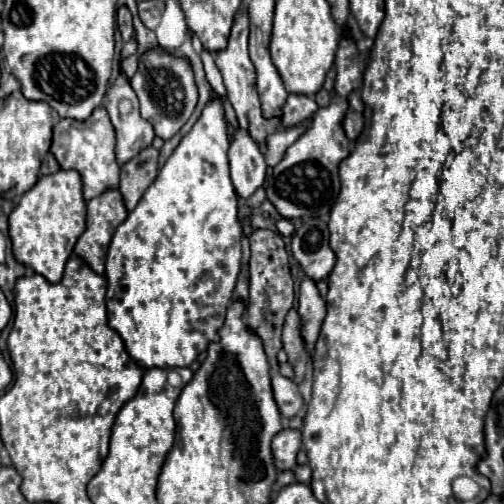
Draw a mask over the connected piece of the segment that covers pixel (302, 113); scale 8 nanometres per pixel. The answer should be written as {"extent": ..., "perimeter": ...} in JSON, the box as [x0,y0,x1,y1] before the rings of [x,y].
{"extent":[283,93,319,129],"perimeter":[[[291,93],[283,107],[283,127],[289,129],[289,127],[313,117],[317,109],[319,109],[319,105],[315,103],[315,97]]]}

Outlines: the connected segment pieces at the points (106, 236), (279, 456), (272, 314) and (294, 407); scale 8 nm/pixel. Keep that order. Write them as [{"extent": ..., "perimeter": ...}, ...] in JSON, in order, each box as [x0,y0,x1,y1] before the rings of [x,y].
[{"extent":[75,189,127,275],"perimeter":[[[107,189],[99,197],[87,201],[87,229],[75,243],[75,255],[89,263],[89,267],[105,275],[107,247],[115,229],[127,219],[127,207],[119,189]]]},{"extent":[273,429,301,471],"perimeter":[[[283,429],[273,437],[273,459],[277,471],[295,469],[295,457],[301,447],[301,431]]]},{"extent":[247,229,293,371],"perimeter":[[[255,229],[249,235],[251,243],[251,261],[249,261],[249,271],[251,271],[251,289],[249,289],[249,307],[247,307],[247,325],[263,339],[263,347],[269,359],[269,365],[273,371],[279,369],[277,365],[277,353],[283,347],[281,345],[281,327],[285,321],[285,315],[293,307],[293,279],[289,273],[289,263],[287,263],[287,251],[281,233],[271,231],[271,229]]]},{"extent":[271,375,303,419],"perimeter":[[[273,375],[271,383],[273,383],[273,393],[275,393],[275,401],[279,405],[281,415],[285,419],[295,417],[301,411],[301,407],[303,407],[303,399],[301,399],[299,387],[291,379],[287,379],[283,375]]]}]

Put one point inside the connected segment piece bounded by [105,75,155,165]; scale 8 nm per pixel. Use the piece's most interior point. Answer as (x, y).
(134, 133)

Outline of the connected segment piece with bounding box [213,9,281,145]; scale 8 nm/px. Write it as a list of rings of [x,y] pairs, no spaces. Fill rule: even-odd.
[[[241,9],[235,15],[235,21],[233,21],[233,27],[231,27],[231,35],[229,35],[227,47],[223,51],[215,51],[213,57],[215,57],[215,65],[219,67],[219,71],[223,75],[227,97],[229,97],[229,101],[231,101],[235,113],[237,113],[239,125],[245,127],[259,145],[263,145],[263,139],[269,133],[281,129],[281,121],[279,119],[263,119],[261,117],[261,107],[259,107],[257,89],[255,89],[255,71],[253,71],[253,63],[251,63],[249,51],[247,51],[247,37],[249,37],[249,17],[247,17],[247,11]]]

